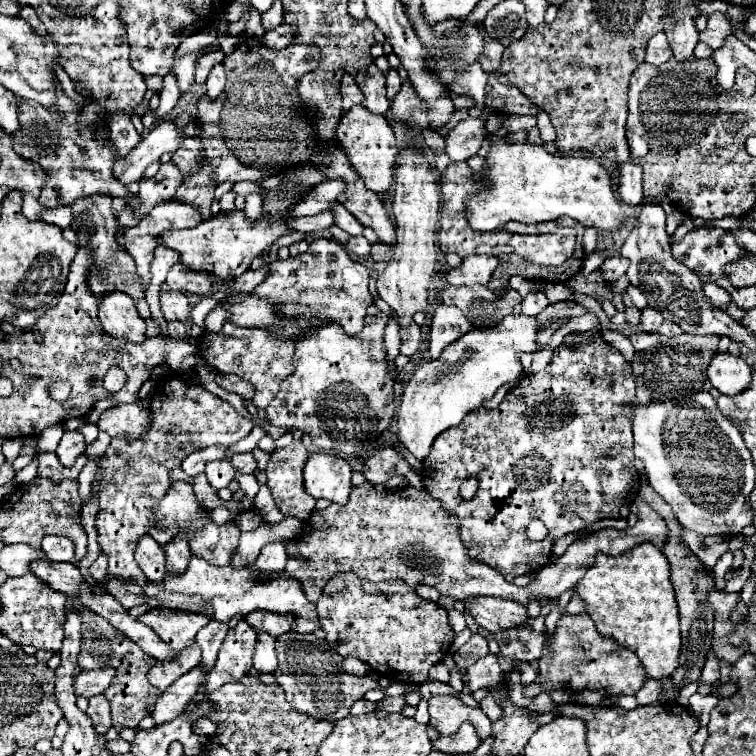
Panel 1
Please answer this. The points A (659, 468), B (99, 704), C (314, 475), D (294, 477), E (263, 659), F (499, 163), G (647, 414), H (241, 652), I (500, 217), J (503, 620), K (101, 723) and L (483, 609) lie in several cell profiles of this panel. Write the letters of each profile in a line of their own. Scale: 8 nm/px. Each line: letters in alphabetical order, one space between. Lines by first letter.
A G
B K
C
D
E
F I
H
J L

